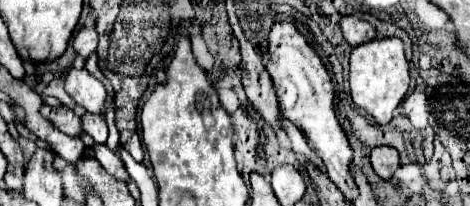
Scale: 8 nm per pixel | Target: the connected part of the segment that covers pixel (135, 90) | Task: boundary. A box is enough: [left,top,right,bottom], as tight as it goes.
[105,72,153,162]

